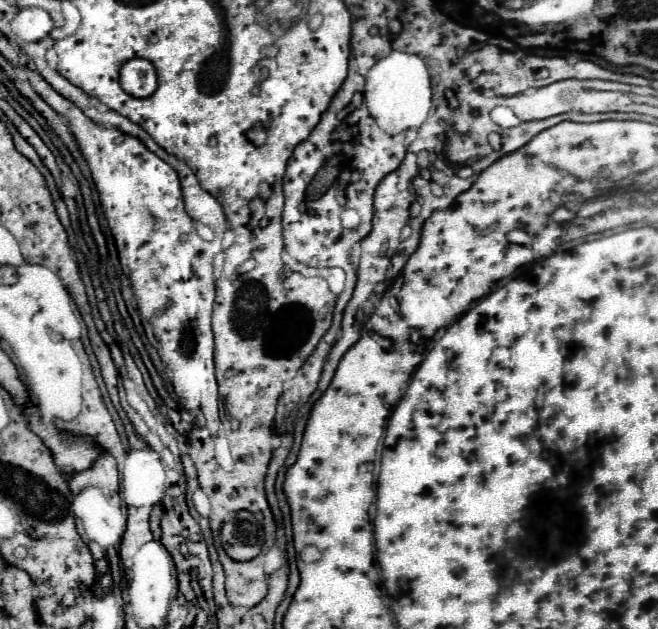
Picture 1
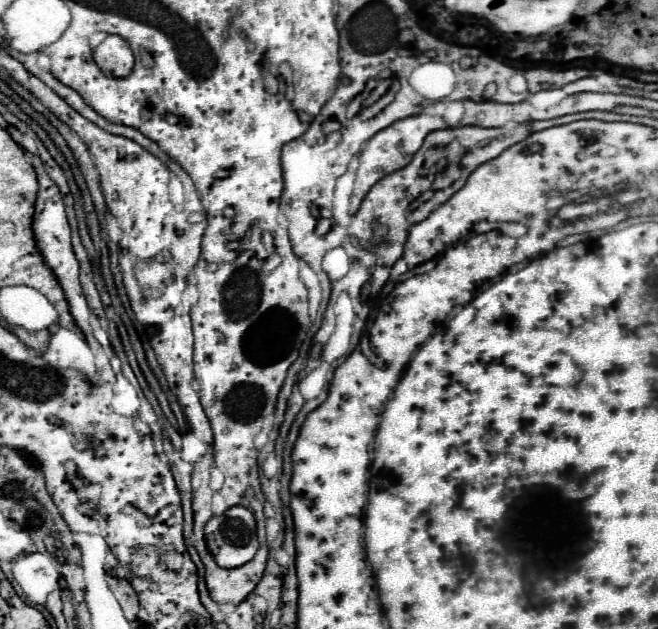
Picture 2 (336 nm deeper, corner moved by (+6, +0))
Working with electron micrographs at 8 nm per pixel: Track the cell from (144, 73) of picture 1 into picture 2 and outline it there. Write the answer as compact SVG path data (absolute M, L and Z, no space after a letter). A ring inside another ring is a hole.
M106 35L106 39L92 51L96 65L108 75L126 77L134 67L134 55L120 35Z

